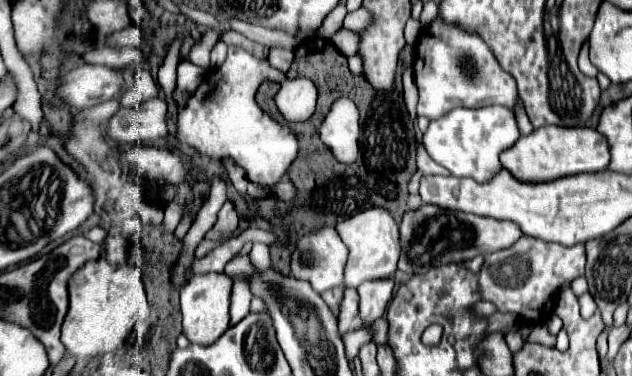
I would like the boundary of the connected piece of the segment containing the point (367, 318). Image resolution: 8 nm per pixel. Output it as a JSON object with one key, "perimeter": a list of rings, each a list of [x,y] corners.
{"perimeter":[[[374,280],[374,282],[364,282],[358,286],[358,312],[368,328],[374,320],[382,318],[386,314],[386,308],[392,300],[392,290],[394,290],[394,280]]]}

